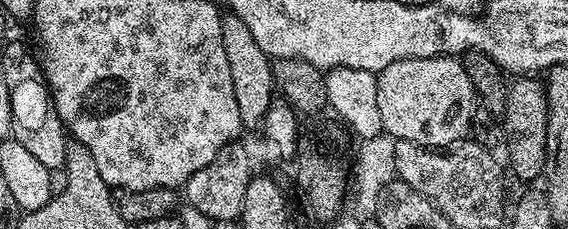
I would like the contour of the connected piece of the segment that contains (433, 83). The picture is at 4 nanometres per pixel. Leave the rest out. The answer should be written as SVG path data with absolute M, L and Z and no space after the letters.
M438 55L437 57L421 57L420 59L402 59L401 61L393 61L393 65L389 65L384 71L378 72L377 75L377 109L381 113L381 125L384 132L390 136L392 140L404 139L405 141L413 141L422 147L430 147L432 149L447 149L452 145L458 144L460 141L468 138L467 130L471 127L471 114L477 108L477 100L475 98L475 90L473 85L469 85L469 73L465 73L462 62L458 58L449 55Z

